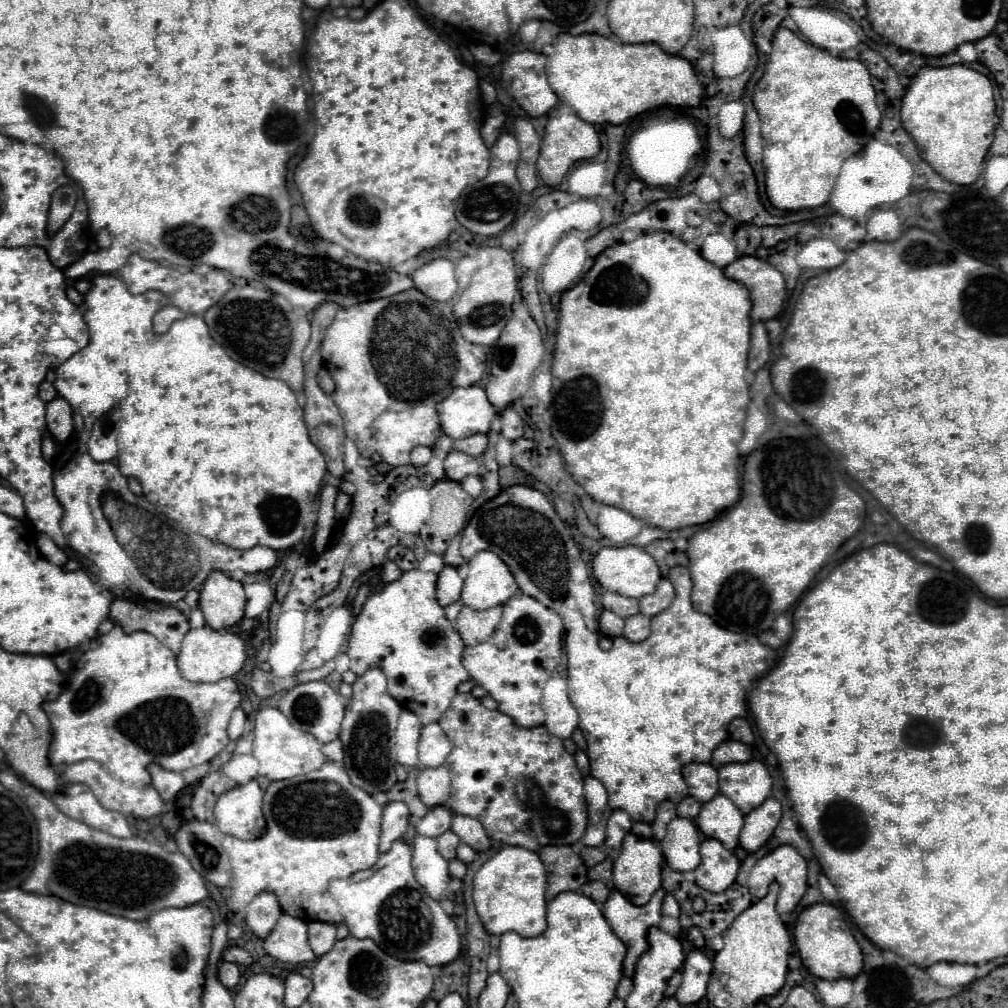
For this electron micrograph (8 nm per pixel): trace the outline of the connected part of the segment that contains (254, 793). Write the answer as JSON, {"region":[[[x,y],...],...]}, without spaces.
{"region":[[[257,780],[235,786],[219,796],[215,804],[215,822],[223,834],[241,840],[255,840],[265,832],[261,804],[263,792]]]}

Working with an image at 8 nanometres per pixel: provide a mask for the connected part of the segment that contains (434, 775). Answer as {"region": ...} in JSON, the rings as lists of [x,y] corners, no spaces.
{"region":[[[445,766],[439,768],[423,768],[417,776],[417,790],[423,804],[429,808],[441,806],[449,800],[451,792],[451,778]]]}

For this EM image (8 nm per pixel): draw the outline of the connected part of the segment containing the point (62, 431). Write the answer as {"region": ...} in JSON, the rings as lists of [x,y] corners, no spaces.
{"region":[[[55,398],[47,404],[47,428],[57,442],[67,442],[73,434],[73,410],[67,400]]]}

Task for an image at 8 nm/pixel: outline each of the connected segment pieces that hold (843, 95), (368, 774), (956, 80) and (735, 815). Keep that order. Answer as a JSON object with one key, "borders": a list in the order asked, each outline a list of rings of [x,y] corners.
{"borders":[[[[779,28],[773,36],[773,52],[763,78],[753,90],[753,104],[761,120],[767,198],[775,208],[785,212],[813,209],[827,203],[841,164],[859,152],[861,136],[865,136],[867,130],[873,132],[881,120],[865,64],[831,56],[823,52],[823,48],[815,48],[801,40],[789,28]]],[[[377,668],[365,672],[353,684],[353,696],[345,710],[339,740],[345,748],[345,770],[351,782],[367,794],[387,792],[395,782],[395,726],[401,706],[387,694],[385,674]]],[[[953,64],[945,68],[931,68],[923,66],[911,86],[907,88],[907,94],[901,102],[901,124],[911,134],[911,138],[917,142],[921,158],[945,180],[953,184],[973,184],[979,176],[981,164],[987,156],[987,150],[993,142],[993,130],[995,130],[995,96],[993,96],[993,84],[991,80],[963,64]]],[[[717,794],[713,800],[701,806],[695,822],[705,836],[719,840],[725,848],[733,850],[739,842],[739,832],[743,828],[743,814],[727,796]]]]}

